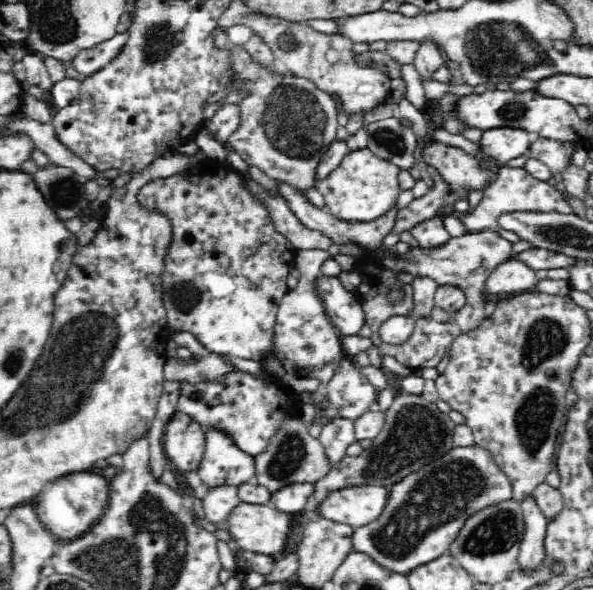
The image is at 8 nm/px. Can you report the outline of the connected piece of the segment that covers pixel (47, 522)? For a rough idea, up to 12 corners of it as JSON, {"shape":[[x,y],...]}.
{"shape":[[72,473],[48,482],[34,508],[60,542],[100,521],[109,479]]}

